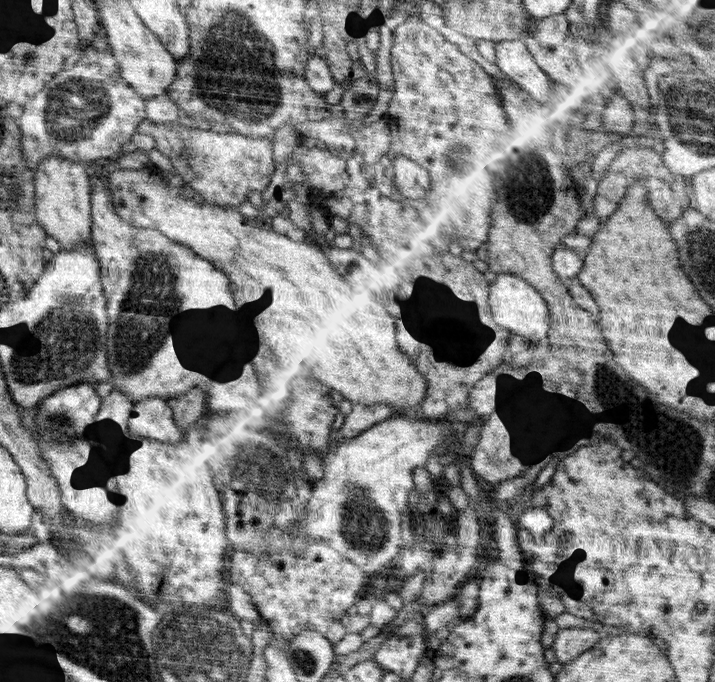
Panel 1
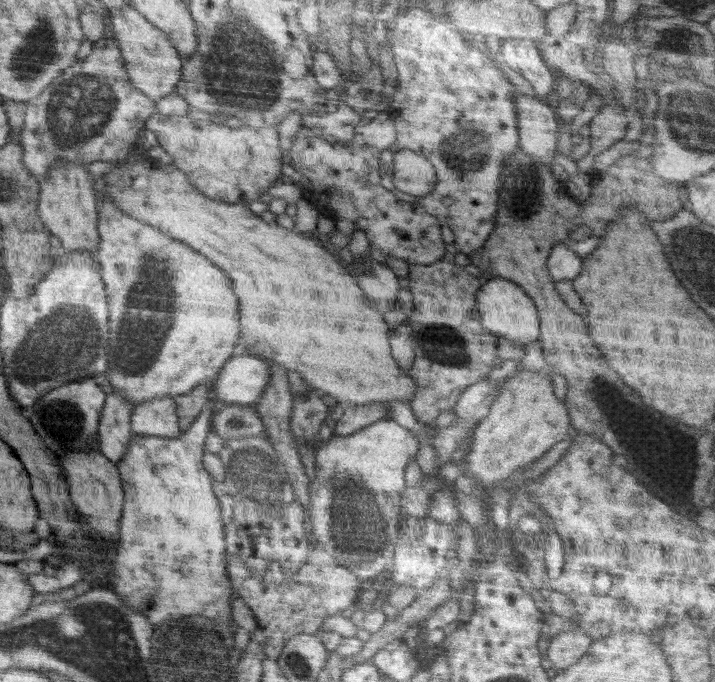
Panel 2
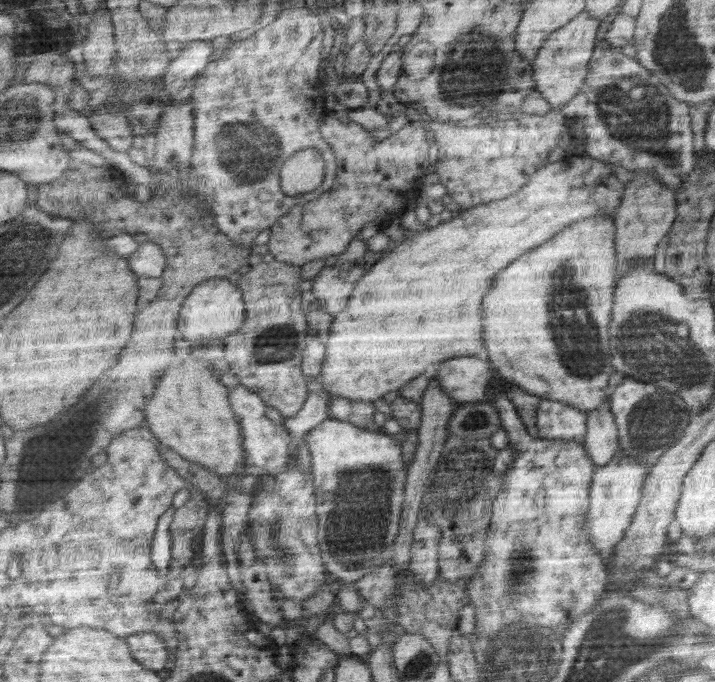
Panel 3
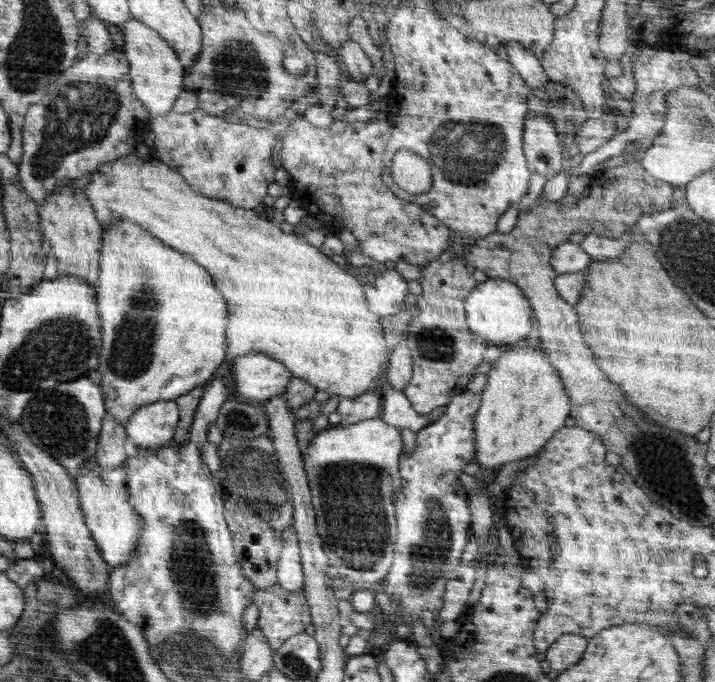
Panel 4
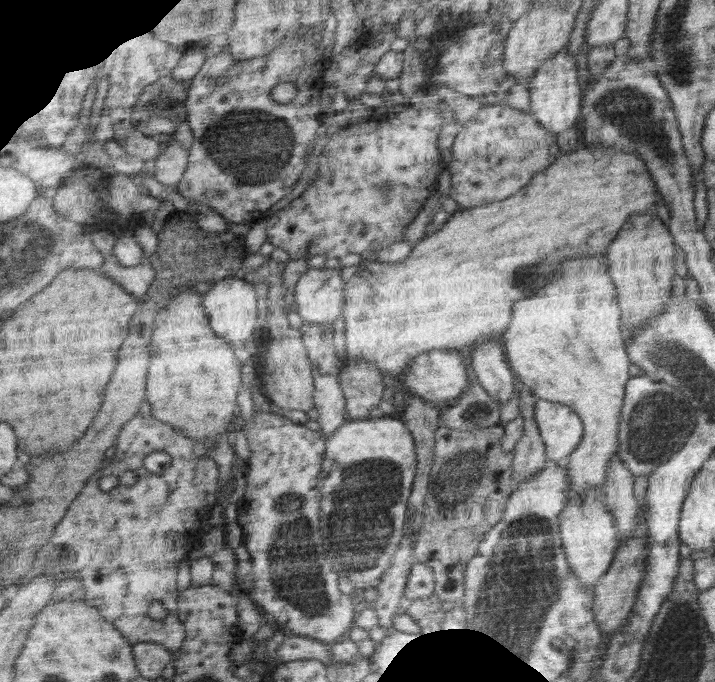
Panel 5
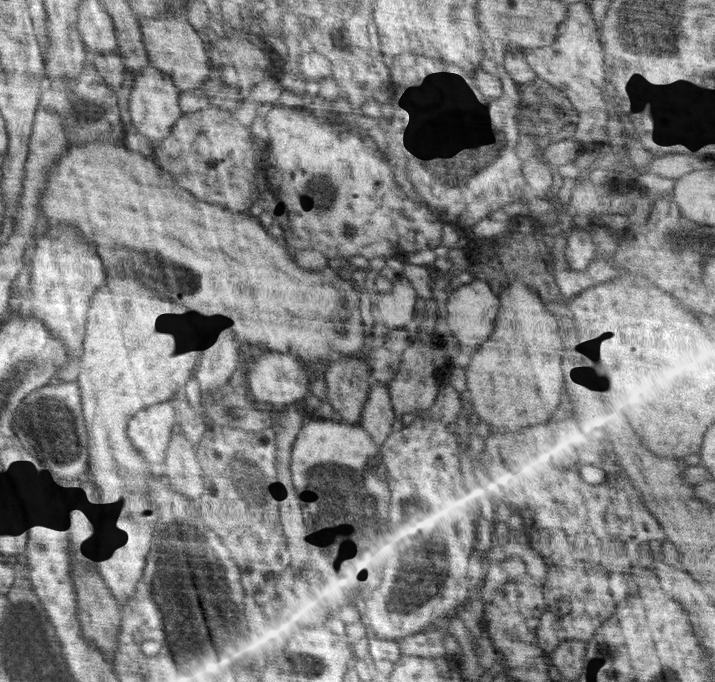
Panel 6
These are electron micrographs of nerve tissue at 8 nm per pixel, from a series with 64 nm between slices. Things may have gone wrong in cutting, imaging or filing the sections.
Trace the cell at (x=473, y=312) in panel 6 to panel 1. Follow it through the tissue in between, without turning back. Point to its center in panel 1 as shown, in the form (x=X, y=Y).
(x=517, y=307)

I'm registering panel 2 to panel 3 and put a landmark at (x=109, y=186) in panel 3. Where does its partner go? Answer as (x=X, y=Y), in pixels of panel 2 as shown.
(x=605, y=186)

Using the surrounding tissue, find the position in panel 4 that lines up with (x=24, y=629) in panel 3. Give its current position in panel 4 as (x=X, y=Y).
(x=690, y=629)

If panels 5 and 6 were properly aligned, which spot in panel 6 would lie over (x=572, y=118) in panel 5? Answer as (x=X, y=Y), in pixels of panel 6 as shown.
(x=136, y=121)

